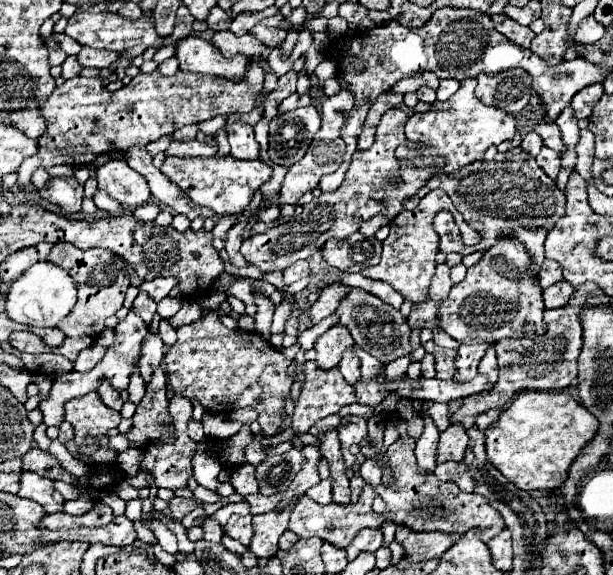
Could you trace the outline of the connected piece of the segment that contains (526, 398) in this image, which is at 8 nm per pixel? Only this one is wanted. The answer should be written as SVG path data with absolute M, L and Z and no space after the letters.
M523 392L499 414L497 422L485 430L487 460L519 490L557 490L567 480L569 466L581 452L581 446L593 438L593 430L597 430L597 418L577 404L573 396L565 392Z

